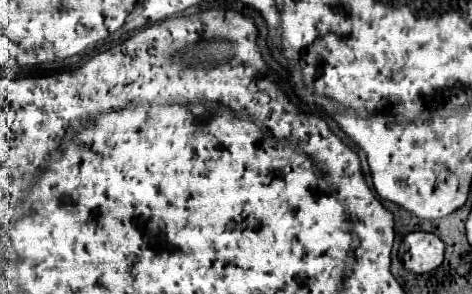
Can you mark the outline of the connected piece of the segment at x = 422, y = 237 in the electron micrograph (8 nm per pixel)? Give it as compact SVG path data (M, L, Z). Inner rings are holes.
M410 232L400 244L400 260L410 272L432 272L444 260L444 242L432 232Z

